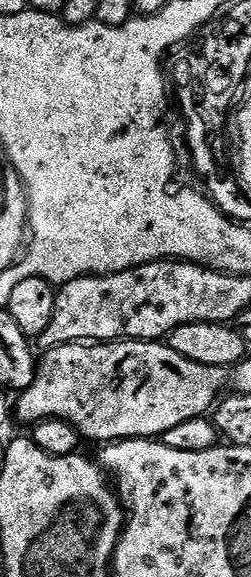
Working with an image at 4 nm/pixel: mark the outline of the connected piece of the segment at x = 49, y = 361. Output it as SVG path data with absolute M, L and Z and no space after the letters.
M97 341L92 345L68 343L46 350L42 355L45 356L42 359L40 356L36 364L32 385L16 396L16 418L18 415L26 425L40 423L43 419L65 419L86 440L101 439L102 444L118 439L161 437L183 422L212 412L219 396L226 390L224 387L228 385L229 373L232 372L229 367L208 367L187 361L187 357L179 357L175 349L161 341Z

